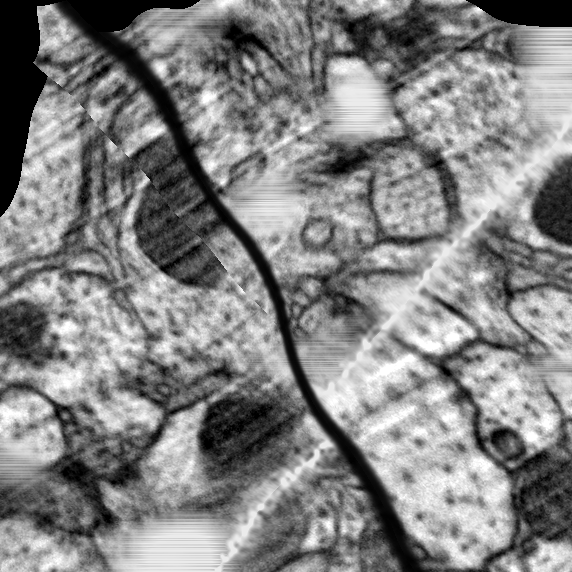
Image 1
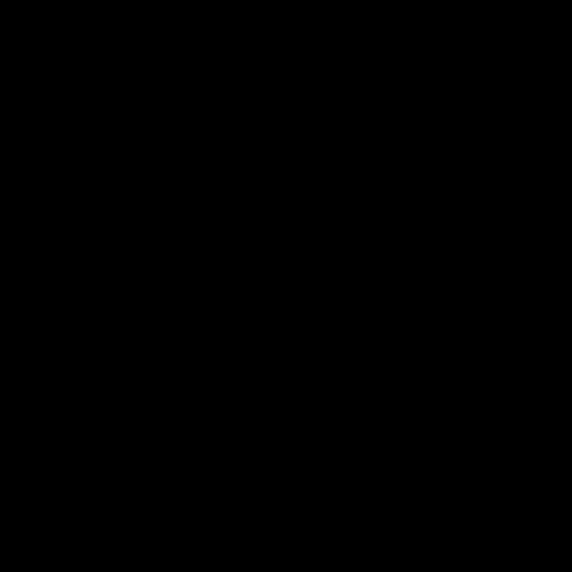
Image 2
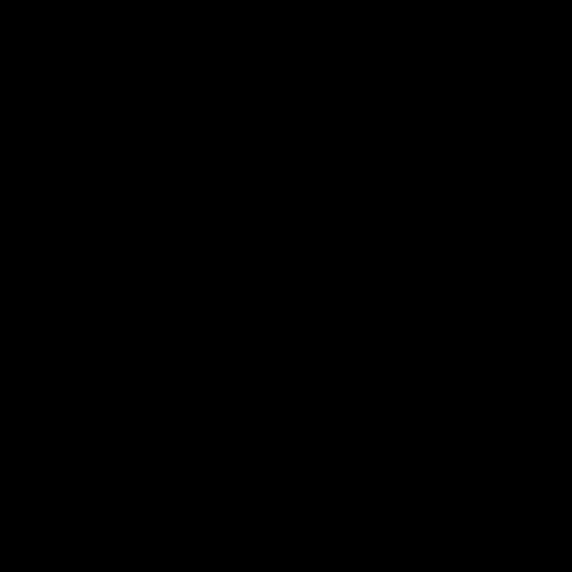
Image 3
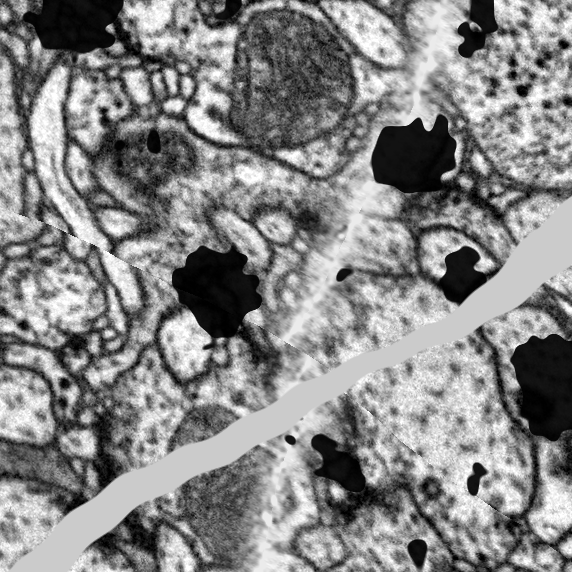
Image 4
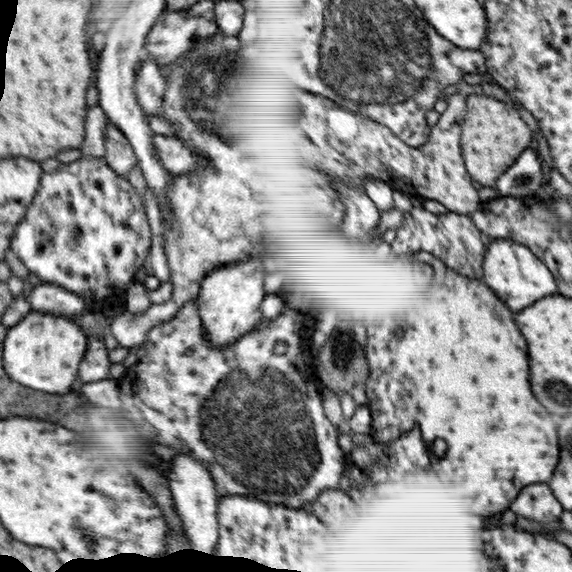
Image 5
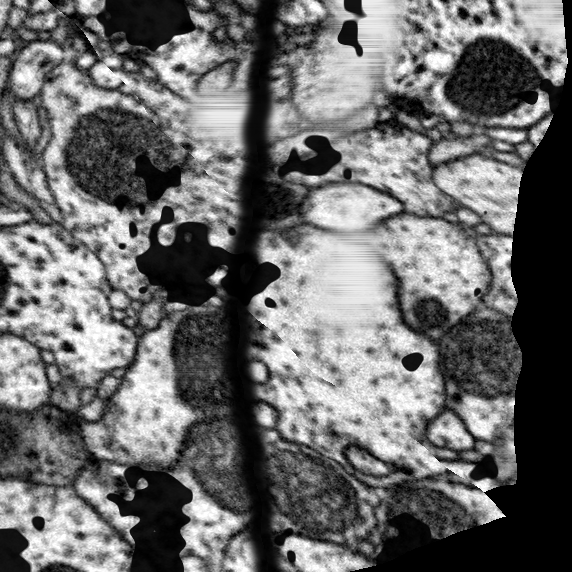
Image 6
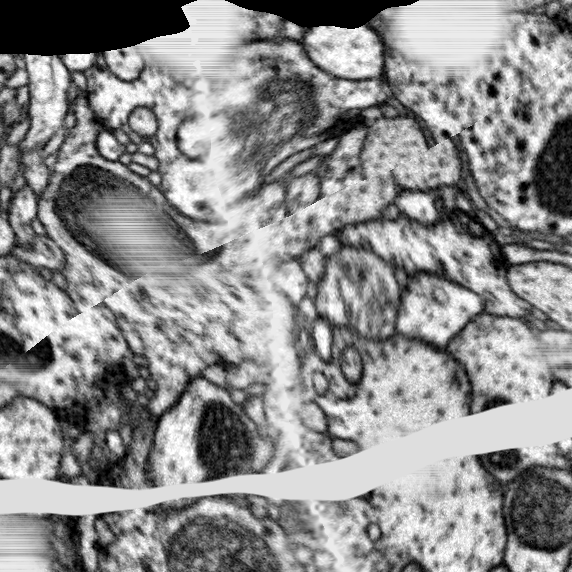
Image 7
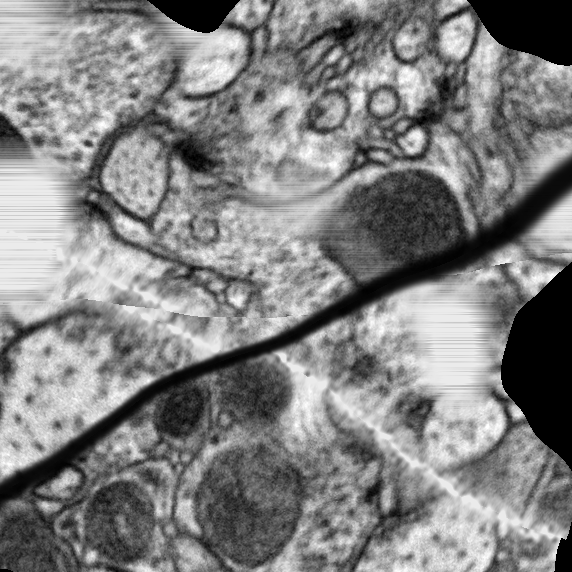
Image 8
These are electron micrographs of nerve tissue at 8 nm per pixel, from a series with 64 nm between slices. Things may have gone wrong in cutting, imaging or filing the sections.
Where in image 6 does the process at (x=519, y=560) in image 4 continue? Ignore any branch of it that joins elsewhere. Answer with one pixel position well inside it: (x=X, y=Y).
(x=448, y=432)

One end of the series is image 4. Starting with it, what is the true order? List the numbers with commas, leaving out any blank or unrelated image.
4, 5, 7, 8, 1, 6

